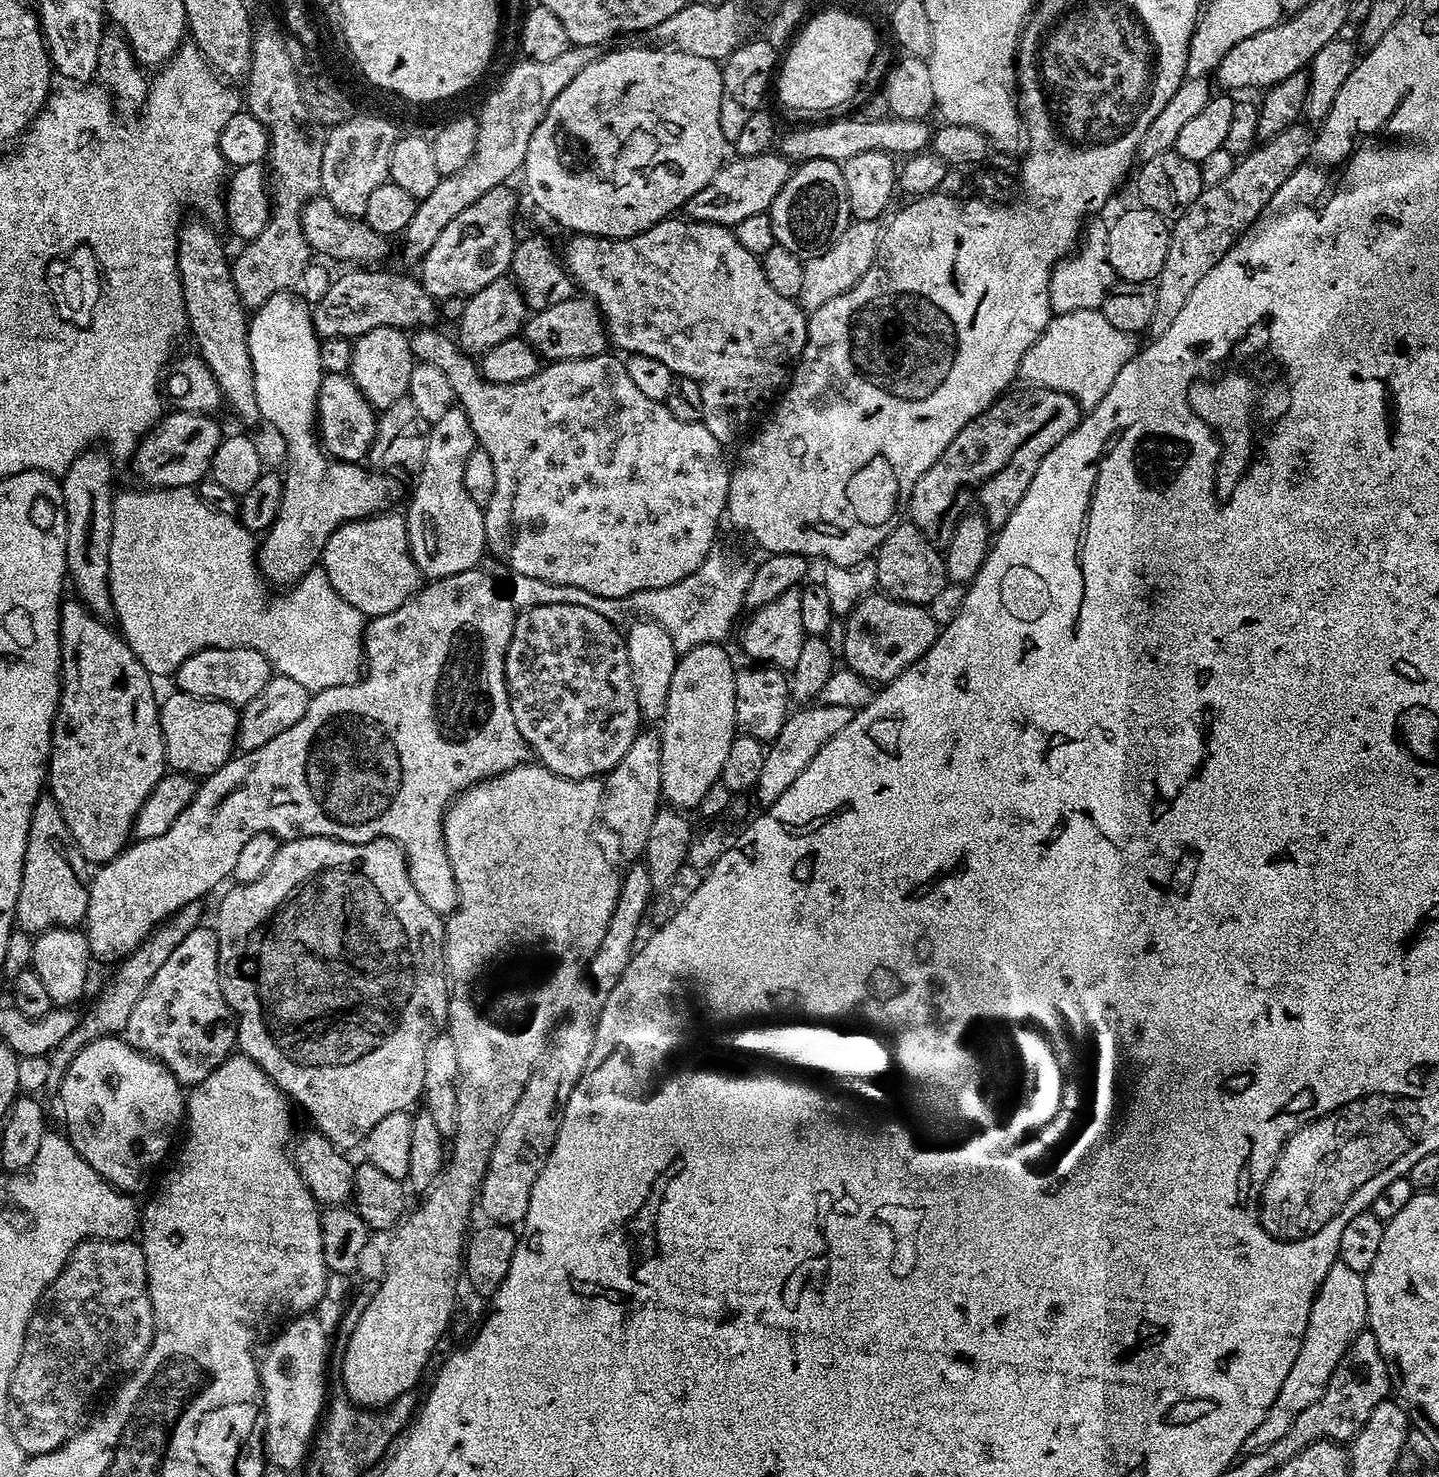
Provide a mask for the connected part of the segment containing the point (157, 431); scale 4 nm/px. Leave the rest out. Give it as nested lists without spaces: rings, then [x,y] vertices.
[[[172,410],[159,424],[148,429],[130,457],[132,472],[144,483],[141,485],[149,489],[190,488],[199,485],[211,473],[214,450],[218,450],[220,441],[226,435],[216,418],[215,415],[203,412]]]

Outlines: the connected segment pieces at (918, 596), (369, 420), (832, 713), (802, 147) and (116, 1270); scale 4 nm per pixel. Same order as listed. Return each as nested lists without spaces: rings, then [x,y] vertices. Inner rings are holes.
[[[897,523],[896,529],[874,553],[879,591],[894,600],[927,606],[942,591],[942,586],[949,583],[941,549],[936,549],[932,544],[935,543],[924,535],[917,524]]]
[[[329,372],[325,375],[318,390],[316,422],[320,443],[324,451],[334,460],[344,460],[348,464],[363,461],[368,455],[376,434],[377,409],[358,390],[351,375],[342,372]]]
[[[819,702],[801,708],[804,708],[801,712],[793,711],[789,715],[776,739],[767,745],[762,774],[758,774],[758,782],[754,789],[754,796],[761,800],[761,805],[767,806],[782,798],[790,782],[794,782],[794,778],[798,778],[798,774],[802,774],[802,770],[810,766],[814,754],[818,754],[818,750],[822,750],[822,746],[826,746],[826,742],[830,742],[830,738],[834,738],[834,734],[838,734],[842,726],[849,724],[854,715],[853,709],[846,706]]]
[[[844,116],[841,120],[832,120],[829,124],[812,124],[809,128],[796,128],[779,137],[778,151],[781,156],[789,162],[803,162],[806,160],[834,160],[843,162],[854,158],[854,154],[862,154],[866,150],[878,150],[887,152],[896,158],[907,158],[913,154],[919,154],[931,145],[933,125],[928,125],[927,119],[903,120],[897,116],[887,118],[888,120],[859,120],[856,116]]]
[[[83,1240],[73,1250],[66,1266],[54,1278],[54,1282],[40,1296],[40,1302],[32,1312],[30,1322],[26,1326],[24,1345],[18,1366],[14,1366],[14,1374],[10,1378],[10,1390],[8,1391],[8,1421],[10,1430],[14,1434],[14,1442],[22,1446],[25,1457],[41,1456],[47,1452],[58,1450],[68,1440],[71,1440],[80,1431],[89,1415],[88,1407],[92,1399],[111,1382],[125,1374],[135,1371],[142,1362],[142,1358],[150,1350],[150,1342],[154,1338],[154,1310],[150,1306],[150,1294],[148,1293],[148,1279],[146,1278],[146,1258],[142,1254],[139,1243],[132,1240]]]

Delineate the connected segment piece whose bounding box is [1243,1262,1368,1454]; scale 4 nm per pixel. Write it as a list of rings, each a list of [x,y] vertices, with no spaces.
[[[1332,1264],[1330,1270],[1326,1270],[1326,1278],[1322,1278],[1322,1286],[1318,1286],[1310,1306],[1310,1318],[1304,1341],[1298,1350],[1298,1358],[1294,1358],[1294,1366],[1290,1366],[1290,1374],[1286,1374],[1286,1382],[1282,1382],[1282,1390],[1278,1390],[1274,1406],[1270,1406],[1266,1418],[1262,1418],[1262,1426],[1258,1426],[1258,1430],[1246,1438],[1243,1446],[1245,1453],[1261,1452],[1278,1442],[1278,1438],[1282,1438],[1290,1426],[1294,1426],[1294,1418],[1298,1418],[1306,1406],[1314,1406],[1314,1402],[1324,1396],[1324,1388],[1330,1382],[1338,1362],[1342,1362],[1350,1342],[1354,1342],[1358,1333],[1365,1331],[1367,1322],[1363,1275],[1358,1270],[1350,1270],[1350,1266],[1345,1264]]]

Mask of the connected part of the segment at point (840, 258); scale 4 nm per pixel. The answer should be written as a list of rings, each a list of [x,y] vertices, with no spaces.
[[[853,219],[846,231],[825,252],[807,257],[802,270],[802,290],[798,297],[800,307],[811,310],[818,306],[826,306],[830,298],[838,298],[838,294],[846,294],[846,290],[853,288],[862,278],[862,274],[870,270],[876,257],[876,245],[880,237],[884,235],[885,227],[883,219]]]

